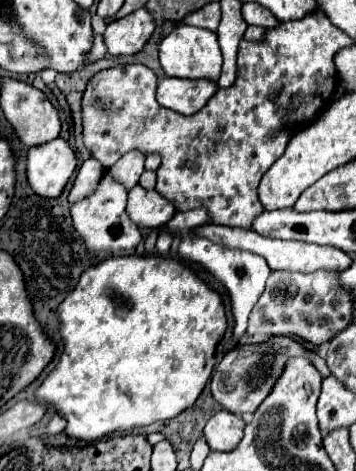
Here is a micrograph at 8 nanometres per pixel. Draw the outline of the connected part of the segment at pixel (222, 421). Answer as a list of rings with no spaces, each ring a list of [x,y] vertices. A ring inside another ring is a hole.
[[[221,410],[207,422],[203,434],[211,450],[231,452],[241,442],[243,428],[245,428],[245,422],[237,414]]]

